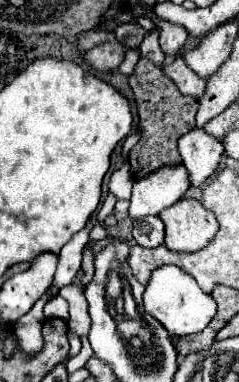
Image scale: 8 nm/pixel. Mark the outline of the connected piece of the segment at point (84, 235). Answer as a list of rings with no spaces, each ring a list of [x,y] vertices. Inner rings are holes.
[[[91,226],[83,228],[77,238],[73,238],[69,244],[65,244],[65,248],[61,248],[57,276],[53,280],[53,286],[57,290],[63,288],[63,286],[67,286],[67,284],[71,284],[71,280],[81,270],[81,252],[83,252],[85,244],[89,242],[89,234],[91,234]]]

